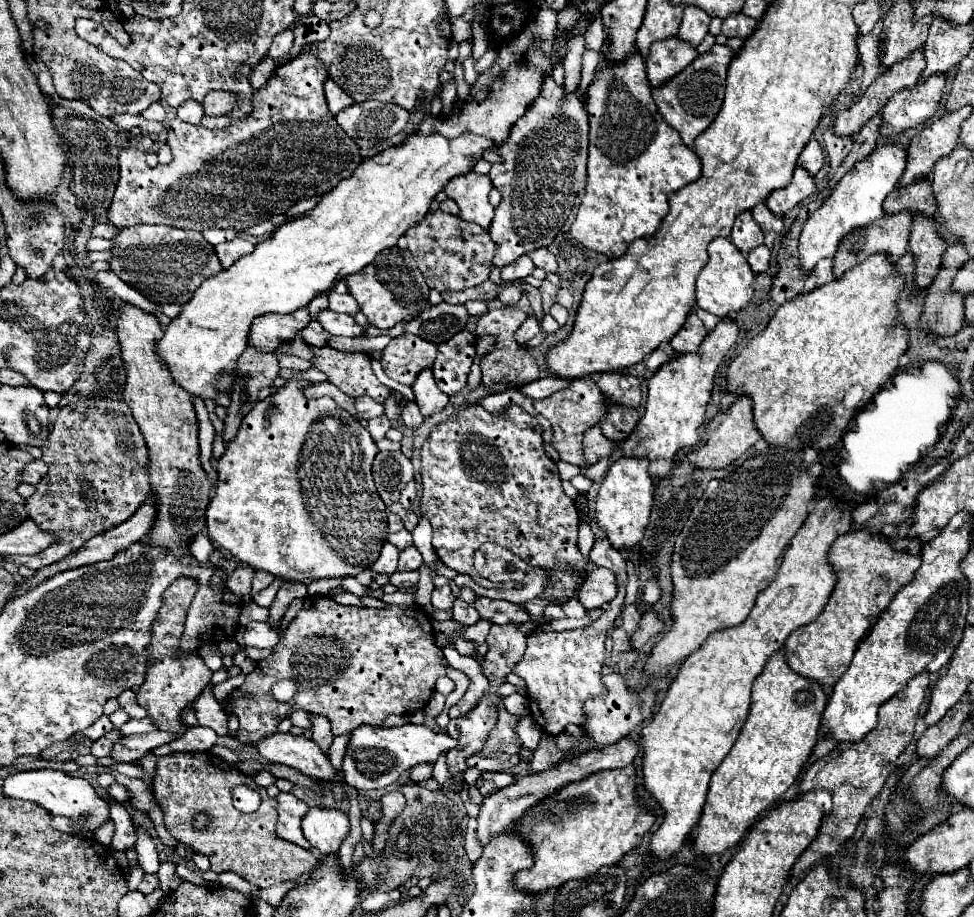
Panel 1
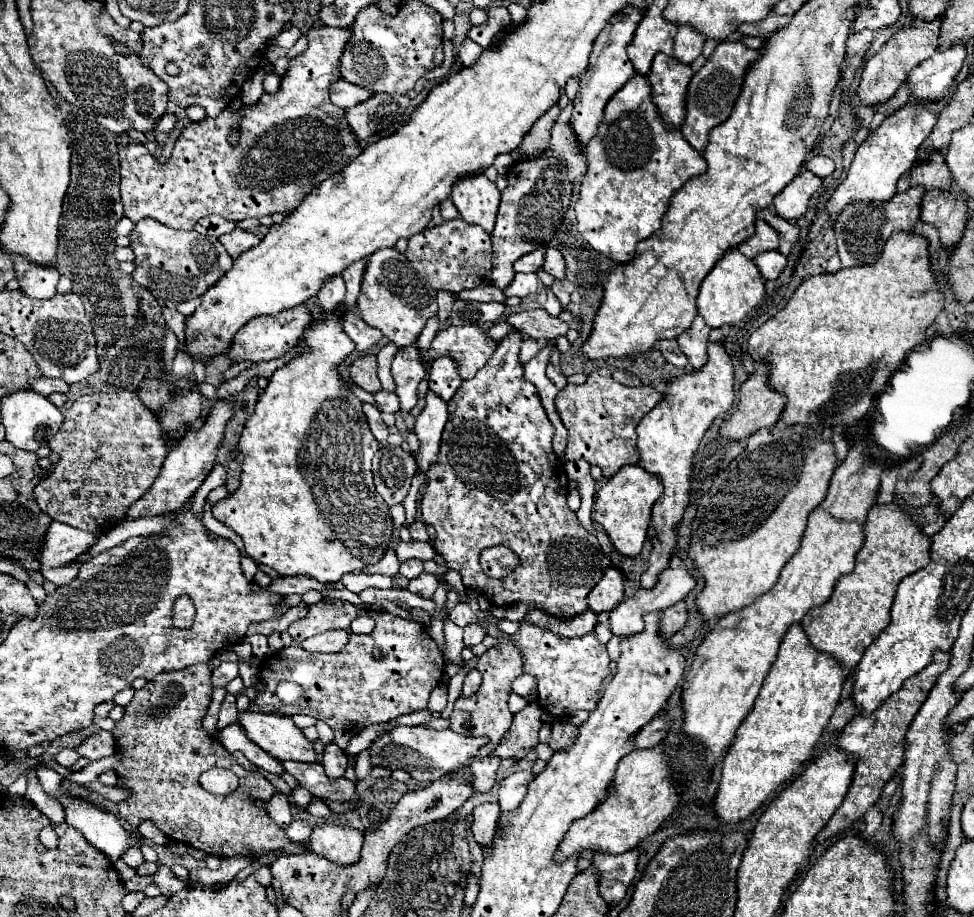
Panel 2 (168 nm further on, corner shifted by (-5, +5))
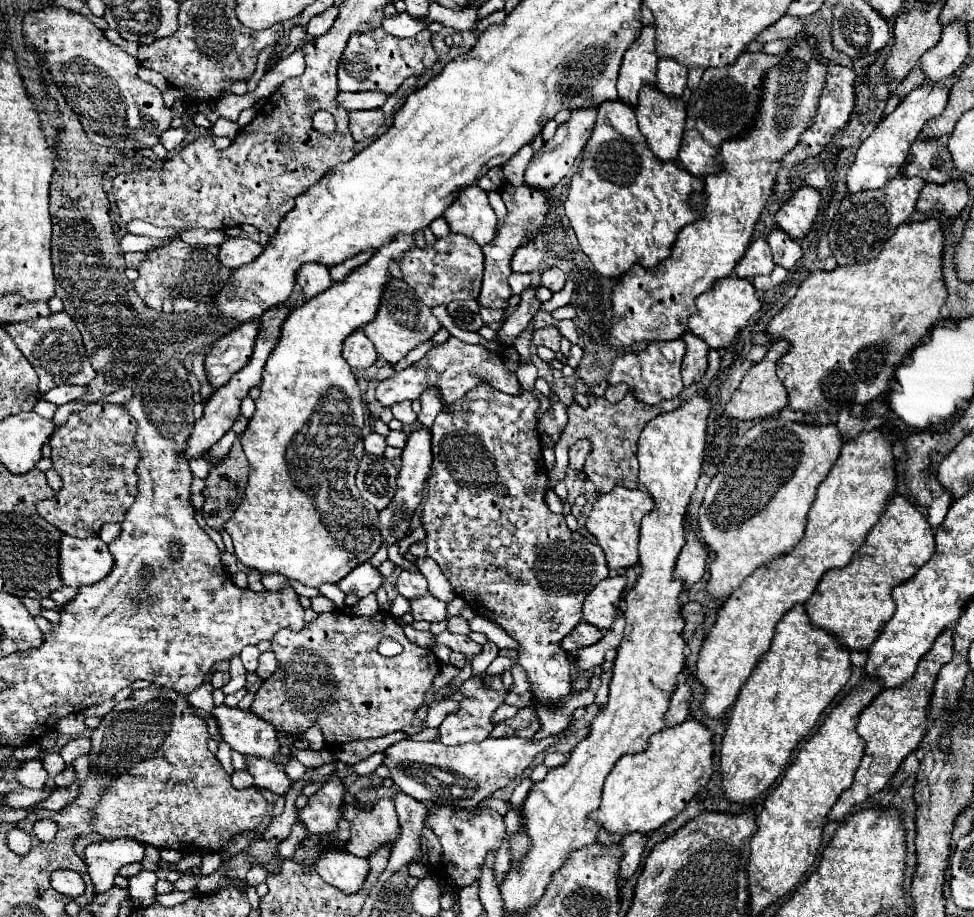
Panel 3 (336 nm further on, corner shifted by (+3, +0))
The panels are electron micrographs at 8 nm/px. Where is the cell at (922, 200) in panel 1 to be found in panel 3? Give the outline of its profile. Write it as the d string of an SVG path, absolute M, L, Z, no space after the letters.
M916 139L910 149L910 161L902 167L900 175L904 177L922 177L926 183L944 185L952 177L952 161L948 147L942 139Z

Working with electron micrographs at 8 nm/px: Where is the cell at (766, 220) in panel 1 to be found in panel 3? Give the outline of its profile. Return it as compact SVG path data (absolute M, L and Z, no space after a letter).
M774 227L770 231L768 243L770 243L772 257L774 257L776 265L790 269L802 257L802 247L792 237L788 237L780 227Z

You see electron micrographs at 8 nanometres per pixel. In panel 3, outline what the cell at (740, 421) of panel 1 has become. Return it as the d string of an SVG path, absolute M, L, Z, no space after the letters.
M774 341L770 347L768 347L768 353L766 357L752 365L748 369L748 373L744 375L740 387L734 391L732 399L728 401L726 405L726 413L732 417L732 419L738 419L738 421L752 421L752 419L766 419L766 417L772 417L776 413L780 413L786 403L788 403L788 397L786 397L786 389L782 385L782 381L778 379L776 375L776 361L788 351L788 343L786 341Z

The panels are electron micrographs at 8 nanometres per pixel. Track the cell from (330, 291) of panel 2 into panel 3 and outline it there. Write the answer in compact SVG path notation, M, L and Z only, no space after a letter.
M320 263L304 265L304 267L298 271L296 279L298 279L298 283L302 285L306 299L312 299L312 297L316 297L316 295L320 295L322 291L326 291L326 289L332 287L332 277L330 277L328 267L320 265Z

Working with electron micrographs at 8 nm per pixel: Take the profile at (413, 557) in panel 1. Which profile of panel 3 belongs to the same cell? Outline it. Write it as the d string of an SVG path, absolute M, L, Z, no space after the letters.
M402 571L398 581L396 581L398 593L404 595L406 599L416 599L422 597L428 591L428 583L426 577L422 573L410 573L410 571Z

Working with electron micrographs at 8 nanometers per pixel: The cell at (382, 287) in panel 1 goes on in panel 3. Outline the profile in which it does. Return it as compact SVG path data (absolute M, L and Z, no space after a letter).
M390 277L388 283L386 283L386 289L384 289L384 295L382 295L382 305L380 305L374 321L370 321L368 325L364 325L362 331L374 343L374 347L376 347L376 351L378 351L380 357L384 357L390 363L398 363L418 343L422 343L426 339L432 339L438 329L440 329L438 319L416 297L416 293L412 293L412 289L408 287L408 283L402 281L402 279Z

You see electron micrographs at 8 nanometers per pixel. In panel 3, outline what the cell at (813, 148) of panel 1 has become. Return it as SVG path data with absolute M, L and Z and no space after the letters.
M822 167L806 173L806 177L804 177L804 185L810 185L810 187L814 187L814 189L822 189L822 187L826 185L826 181L828 181L828 179L826 179L826 171L824 171Z

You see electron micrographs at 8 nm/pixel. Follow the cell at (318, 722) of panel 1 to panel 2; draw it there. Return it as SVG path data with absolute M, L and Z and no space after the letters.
M328 744L326 750L324 750L322 766L324 766L328 778L336 780L336 778L344 776L346 768L348 768L348 758L342 754L342 750L336 744Z

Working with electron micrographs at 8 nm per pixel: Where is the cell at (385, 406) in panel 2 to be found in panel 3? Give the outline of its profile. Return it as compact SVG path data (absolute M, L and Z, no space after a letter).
M448 337L444 343L430 349L420 361L416 361L408 369L400 371L398 375L394 375L390 379L380 381L378 387L376 387L376 399L380 401L382 407L390 407L396 401L406 401L406 399L414 401L414 399L418 399L420 393L426 387L434 385L434 387L440 389L444 405L448 405L448 403L454 403L456 399L464 397L464 393L470 391L472 387L476 387L480 383L480 379L488 381L498 391L512 393L512 395L520 393L520 383L518 383L516 375L508 373L504 369L502 359L498 355L486 351L482 345L470 345L470 343L464 343L464 341L456 339L456 337Z

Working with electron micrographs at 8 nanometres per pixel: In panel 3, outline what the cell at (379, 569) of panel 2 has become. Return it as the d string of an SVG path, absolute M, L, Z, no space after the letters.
M364 563L364 565L358 565L352 573L348 573L348 577L344 577L344 581L340 581L338 587L344 593L356 593L358 597L366 597L368 593L376 591L382 583L384 583L384 577L380 575L378 567Z

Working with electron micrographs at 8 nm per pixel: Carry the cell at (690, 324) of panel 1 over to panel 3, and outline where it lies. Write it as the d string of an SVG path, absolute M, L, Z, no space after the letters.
M684 333L682 339L686 341L686 355L682 361L682 379L684 379L684 385L690 387L692 383L700 381L708 369L708 359L706 359L708 345L704 345L704 341L700 341L692 333Z

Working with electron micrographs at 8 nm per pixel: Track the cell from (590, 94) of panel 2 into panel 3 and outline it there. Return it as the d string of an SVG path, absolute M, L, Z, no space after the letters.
M588 105L584 109L572 111L570 119L558 127L556 135L536 151L534 159L530 161L530 165L524 173L524 183L532 185L532 187L540 187L540 189L552 189L556 183L560 183L568 175L572 165L576 163L584 145L588 143L594 123L596 123L596 113L598 113L598 105Z

